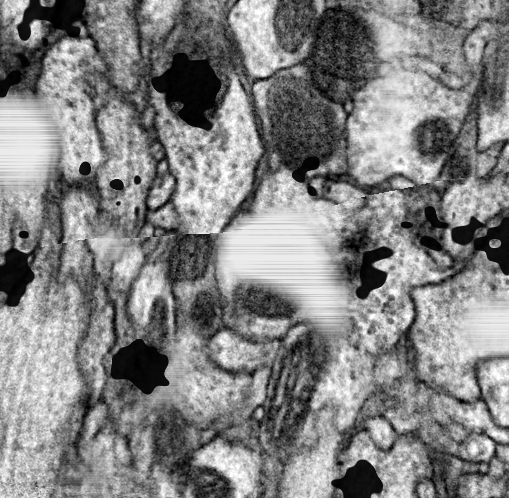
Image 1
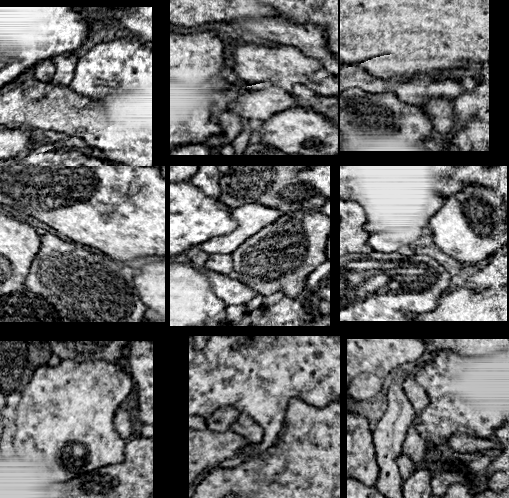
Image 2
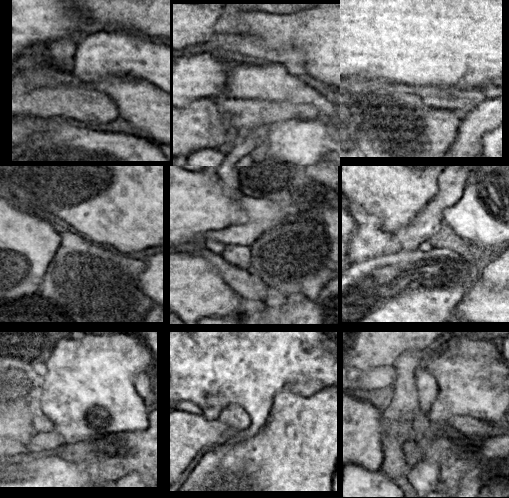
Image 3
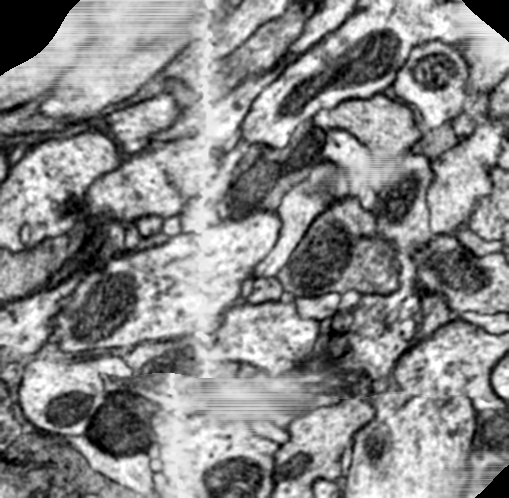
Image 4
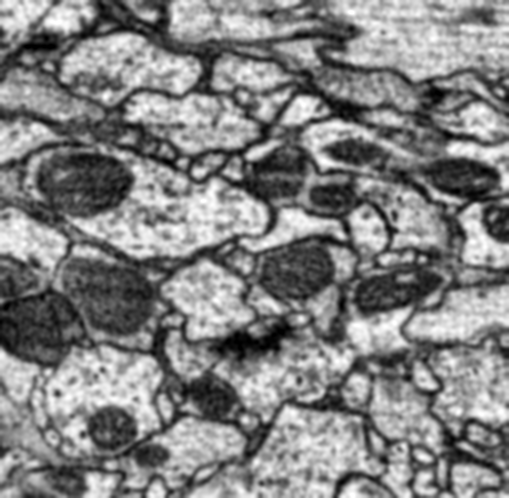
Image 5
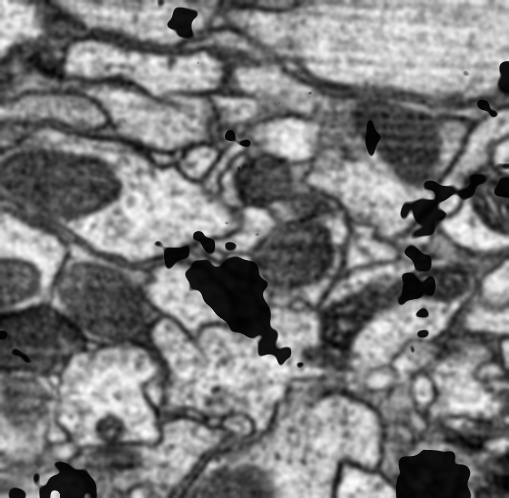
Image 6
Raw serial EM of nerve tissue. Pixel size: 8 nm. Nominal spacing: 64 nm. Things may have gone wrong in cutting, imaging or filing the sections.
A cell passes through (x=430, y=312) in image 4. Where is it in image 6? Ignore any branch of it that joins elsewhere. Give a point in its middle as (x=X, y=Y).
(x=383, y=379)

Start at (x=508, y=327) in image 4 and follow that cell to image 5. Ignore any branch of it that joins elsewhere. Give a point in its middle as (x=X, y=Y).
(x=377, y=445)

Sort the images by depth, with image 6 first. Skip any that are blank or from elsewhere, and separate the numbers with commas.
6, 3, 2, 1, 5, 4

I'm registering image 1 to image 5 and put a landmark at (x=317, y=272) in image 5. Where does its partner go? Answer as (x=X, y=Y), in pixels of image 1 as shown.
(x=282, y=303)

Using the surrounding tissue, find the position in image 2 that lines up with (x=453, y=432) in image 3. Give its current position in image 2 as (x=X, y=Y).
(x=443, y=446)

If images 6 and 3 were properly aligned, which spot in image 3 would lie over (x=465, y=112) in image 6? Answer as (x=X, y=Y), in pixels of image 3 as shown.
(x=457, y=103)

